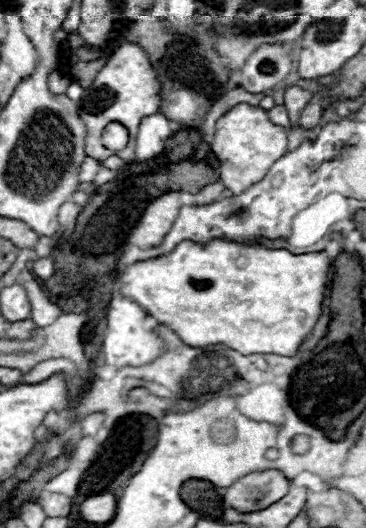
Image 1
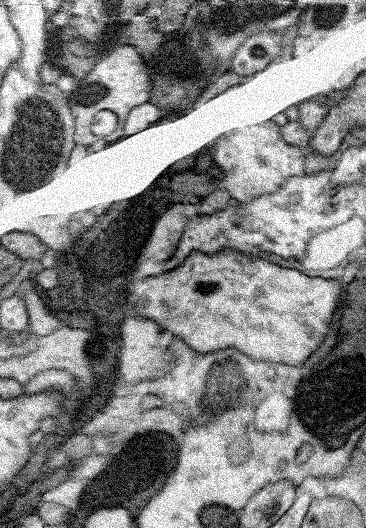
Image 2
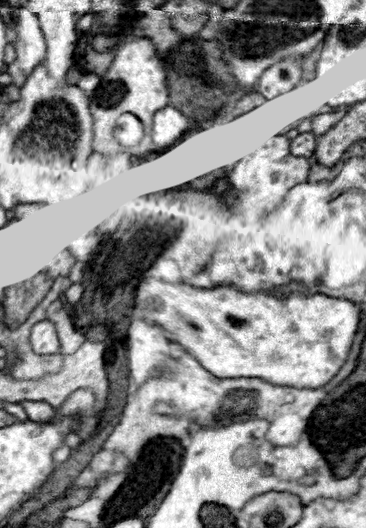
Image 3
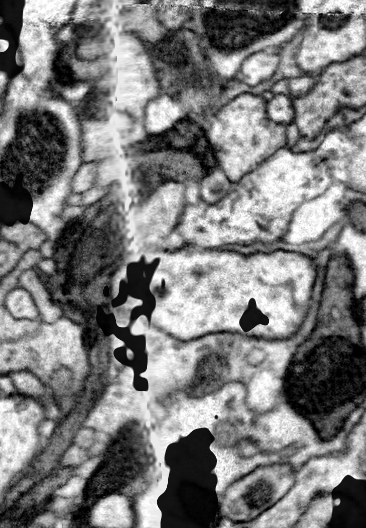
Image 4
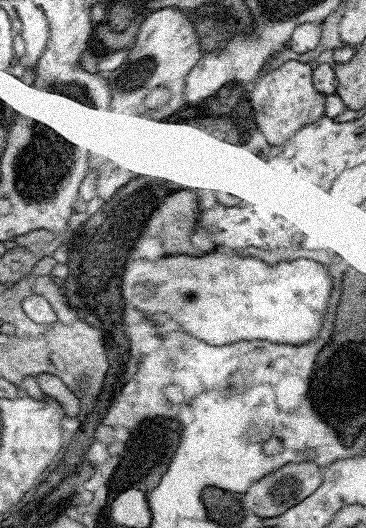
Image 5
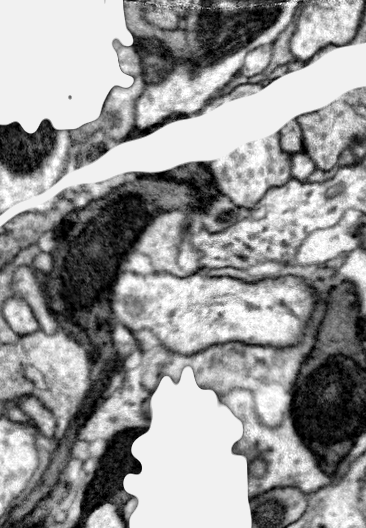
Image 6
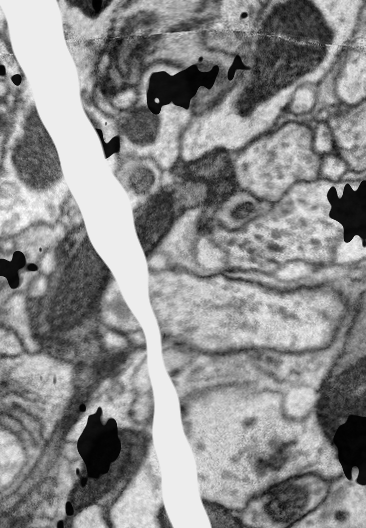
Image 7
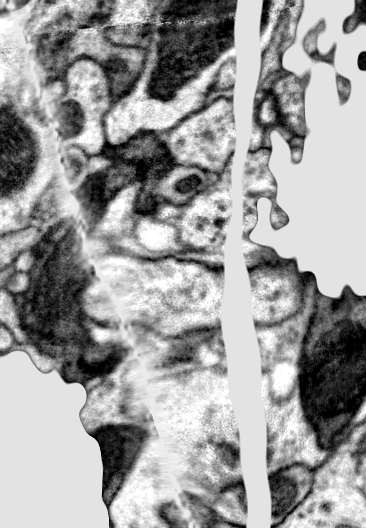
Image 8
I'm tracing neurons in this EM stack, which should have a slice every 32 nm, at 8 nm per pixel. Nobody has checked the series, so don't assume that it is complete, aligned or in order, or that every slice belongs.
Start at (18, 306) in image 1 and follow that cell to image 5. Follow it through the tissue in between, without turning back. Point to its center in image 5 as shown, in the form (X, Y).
(38, 309)

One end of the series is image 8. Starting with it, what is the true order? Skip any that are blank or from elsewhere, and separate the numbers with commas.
8, 7, 6, 5, 4, 3, 2, 1

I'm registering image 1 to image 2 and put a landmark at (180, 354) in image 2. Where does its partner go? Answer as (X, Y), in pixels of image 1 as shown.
(164, 341)

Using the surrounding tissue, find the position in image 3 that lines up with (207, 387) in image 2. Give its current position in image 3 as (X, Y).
(221, 404)

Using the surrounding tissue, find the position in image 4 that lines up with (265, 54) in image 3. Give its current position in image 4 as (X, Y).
(243, 43)

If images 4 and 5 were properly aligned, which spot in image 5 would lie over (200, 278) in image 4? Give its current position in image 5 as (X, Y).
(229, 283)

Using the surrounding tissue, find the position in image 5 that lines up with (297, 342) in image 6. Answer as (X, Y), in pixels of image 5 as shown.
(313, 333)

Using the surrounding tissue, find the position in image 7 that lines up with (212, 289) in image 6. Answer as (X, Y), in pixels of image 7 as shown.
(241, 292)

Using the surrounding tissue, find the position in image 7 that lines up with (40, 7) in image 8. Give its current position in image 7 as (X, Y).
(117, 12)

